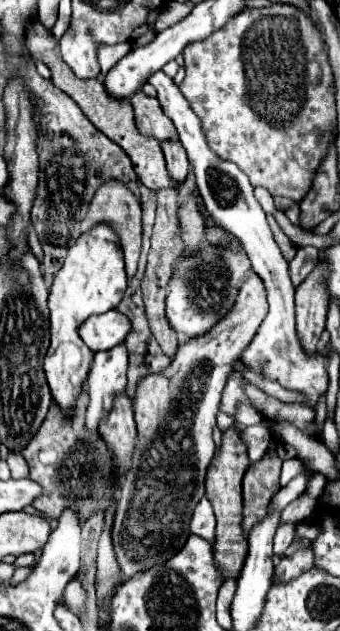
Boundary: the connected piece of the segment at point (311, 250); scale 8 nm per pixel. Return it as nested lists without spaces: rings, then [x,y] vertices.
[[[300,246],[294,260],[290,262],[290,278],[292,278],[292,286],[296,288],[300,282],[306,280],[306,276],[314,270],[316,262],[318,262],[320,250],[314,246]]]

